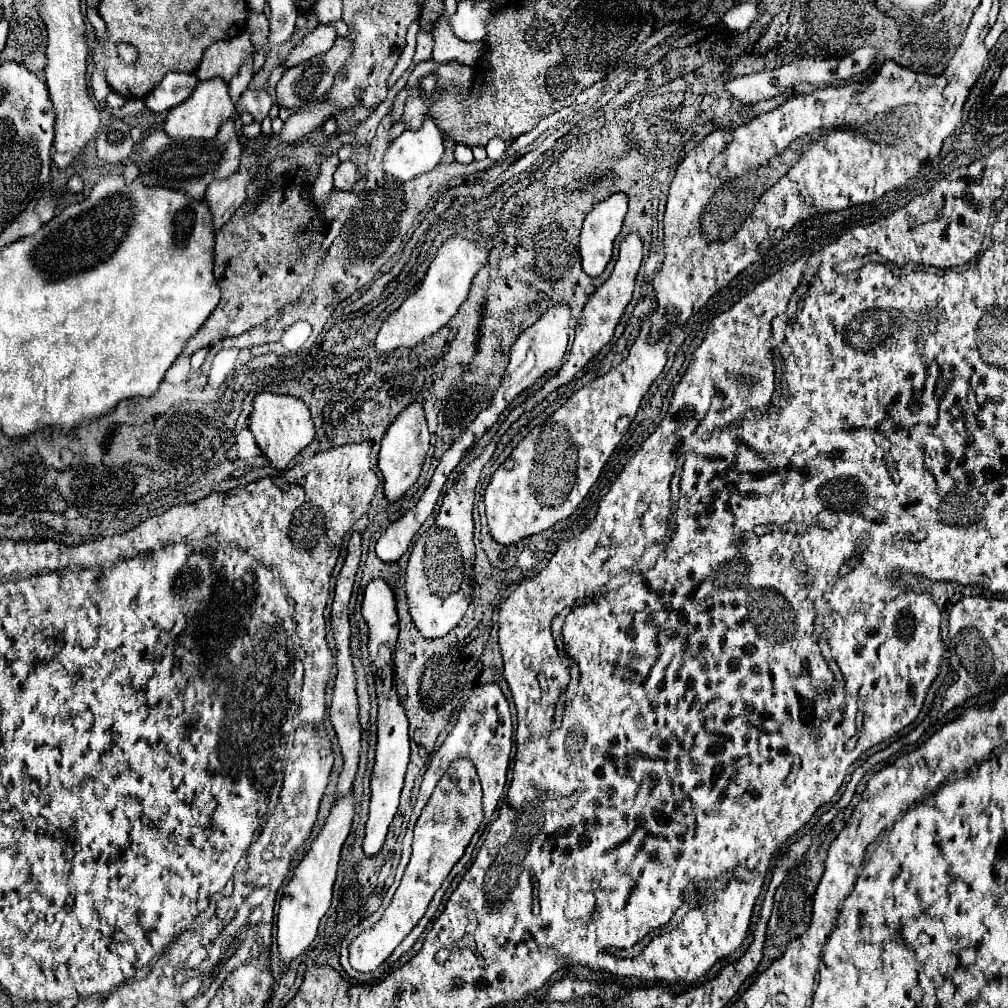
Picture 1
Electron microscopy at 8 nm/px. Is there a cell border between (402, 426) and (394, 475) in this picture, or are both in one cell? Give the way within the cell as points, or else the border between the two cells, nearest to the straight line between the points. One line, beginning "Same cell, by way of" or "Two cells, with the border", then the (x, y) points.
Same cell, by way of (397, 451)

